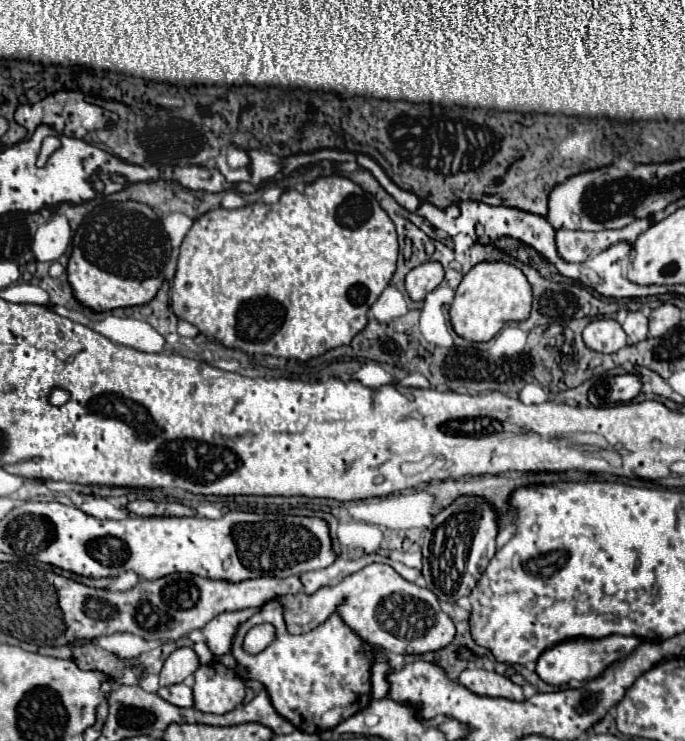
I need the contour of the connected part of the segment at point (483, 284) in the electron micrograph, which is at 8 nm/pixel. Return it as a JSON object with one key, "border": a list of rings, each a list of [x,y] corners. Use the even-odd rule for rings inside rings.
{"border":[[[478,263],[462,279],[450,305],[450,321],[454,331],[468,341],[490,341],[510,321],[526,321],[530,317],[532,291],[526,275],[510,263]]]}

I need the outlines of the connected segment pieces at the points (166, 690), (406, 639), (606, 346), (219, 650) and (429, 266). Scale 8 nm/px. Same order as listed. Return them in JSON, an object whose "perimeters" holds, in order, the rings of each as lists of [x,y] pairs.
{"perimeters":[[[[178,683],[178,685],[170,685],[170,687],[160,687],[158,689],[158,695],[176,705],[176,707],[192,707],[194,701],[192,701],[192,689],[186,685],[186,683]]],[[[372,563],[362,571],[346,577],[334,587],[322,587],[314,595],[296,593],[282,595],[284,619],[288,633],[308,633],[324,623],[332,611],[338,611],[346,625],[350,625],[364,641],[400,655],[422,655],[444,649],[456,637],[456,627],[450,615],[440,609],[436,595],[416,583],[400,577],[390,565]]],[[[600,319],[600,321],[592,321],[584,331],[582,331],[582,339],[584,345],[592,351],[598,353],[616,353],[620,351],[624,345],[628,345],[626,341],[626,333],[620,327],[618,321],[614,319]]],[[[244,609],[244,611],[234,611],[234,613],[222,613],[214,617],[202,631],[206,635],[206,643],[214,655],[224,655],[228,653],[232,645],[232,637],[238,629],[240,623],[244,623],[248,617],[252,617],[258,609]]],[[[436,261],[424,263],[406,275],[406,291],[412,301],[422,301],[430,291],[434,291],[434,287],[442,283],[442,279],[444,279],[444,269],[440,263]]]]}

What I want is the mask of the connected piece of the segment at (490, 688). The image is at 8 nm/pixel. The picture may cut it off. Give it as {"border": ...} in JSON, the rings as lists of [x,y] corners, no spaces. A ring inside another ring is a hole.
{"border":[[[468,667],[462,671],[460,679],[462,685],[466,685],[476,695],[488,695],[488,697],[504,697],[512,701],[526,701],[522,685],[512,683],[508,677],[498,675],[496,671],[486,671],[480,667]]]}

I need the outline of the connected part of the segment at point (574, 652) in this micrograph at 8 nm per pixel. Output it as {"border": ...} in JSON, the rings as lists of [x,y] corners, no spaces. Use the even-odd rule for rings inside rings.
{"border":[[[610,635],[610,637],[598,639],[598,641],[588,641],[588,639],[564,641],[540,655],[540,659],[536,663],[536,673],[548,685],[566,685],[572,679],[576,679],[576,681],[598,679],[598,675],[602,675],[602,671],[606,671],[606,667],[610,667],[610,663],[618,663],[618,659],[626,659],[626,655],[630,655],[630,651],[634,651],[634,647],[638,647],[638,643],[642,643],[642,639],[626,637],[626,635]]]}

